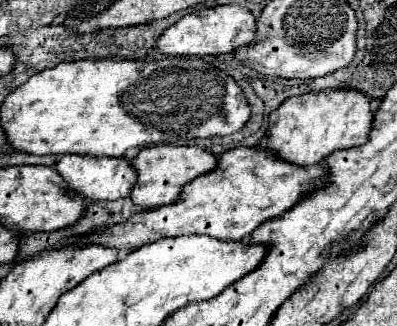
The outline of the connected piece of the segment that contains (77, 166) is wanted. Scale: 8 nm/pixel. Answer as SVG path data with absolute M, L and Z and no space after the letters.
M66 155L56 161L56 171L68 183L70 189L78 191L78 195L82 195L90 201L116 201L120 197L128 197L134 187L134 181L136 181L136 173L124 157L114 159L114 157Z

